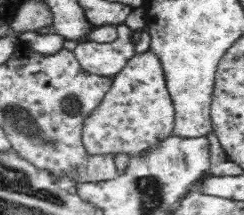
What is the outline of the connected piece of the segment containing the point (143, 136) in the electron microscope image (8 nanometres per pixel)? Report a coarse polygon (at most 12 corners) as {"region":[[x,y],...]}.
{"region":[[149,48],[86,118],[89,153],[139,154],[173,135],[175,109]]}

